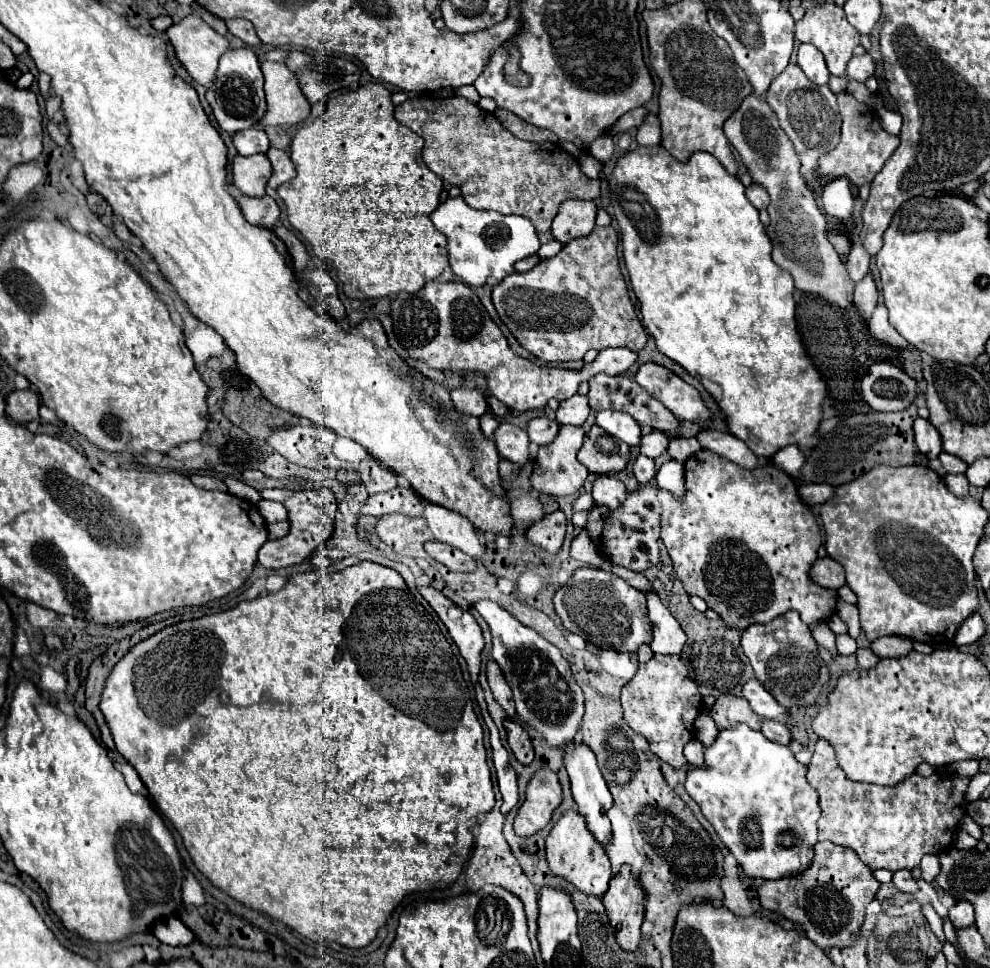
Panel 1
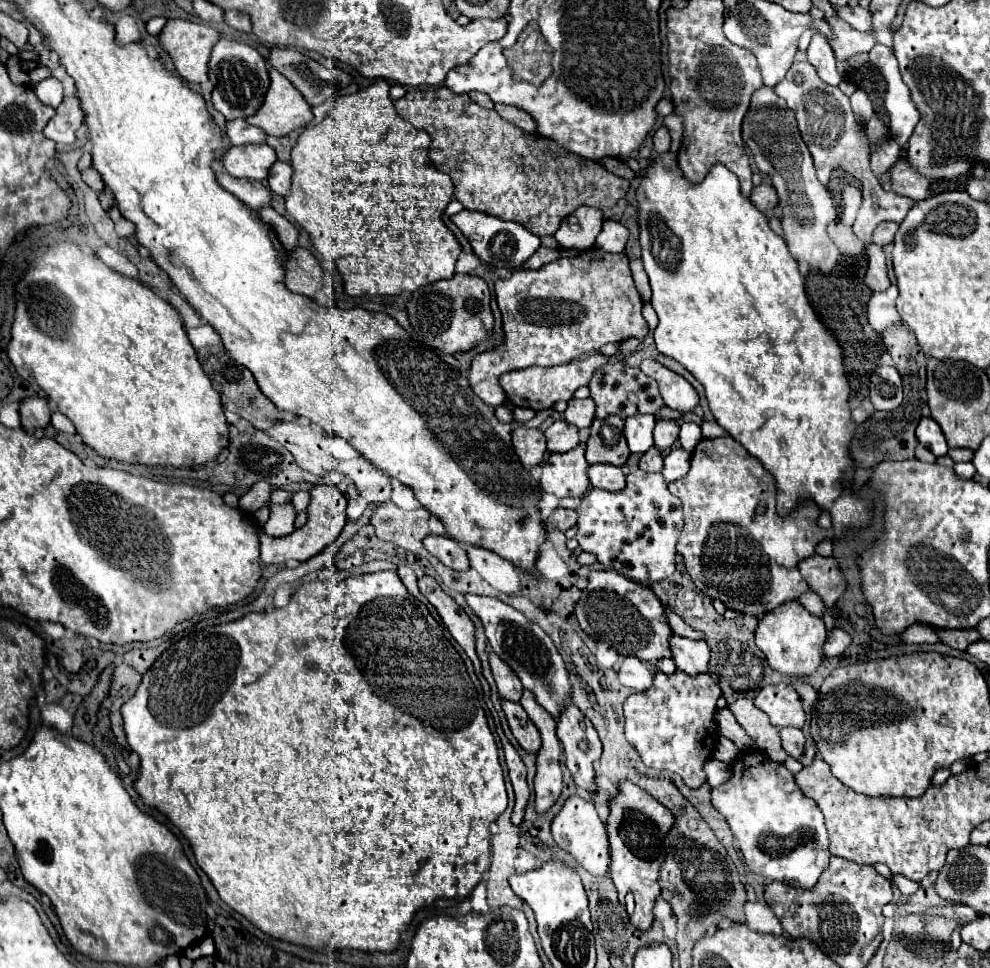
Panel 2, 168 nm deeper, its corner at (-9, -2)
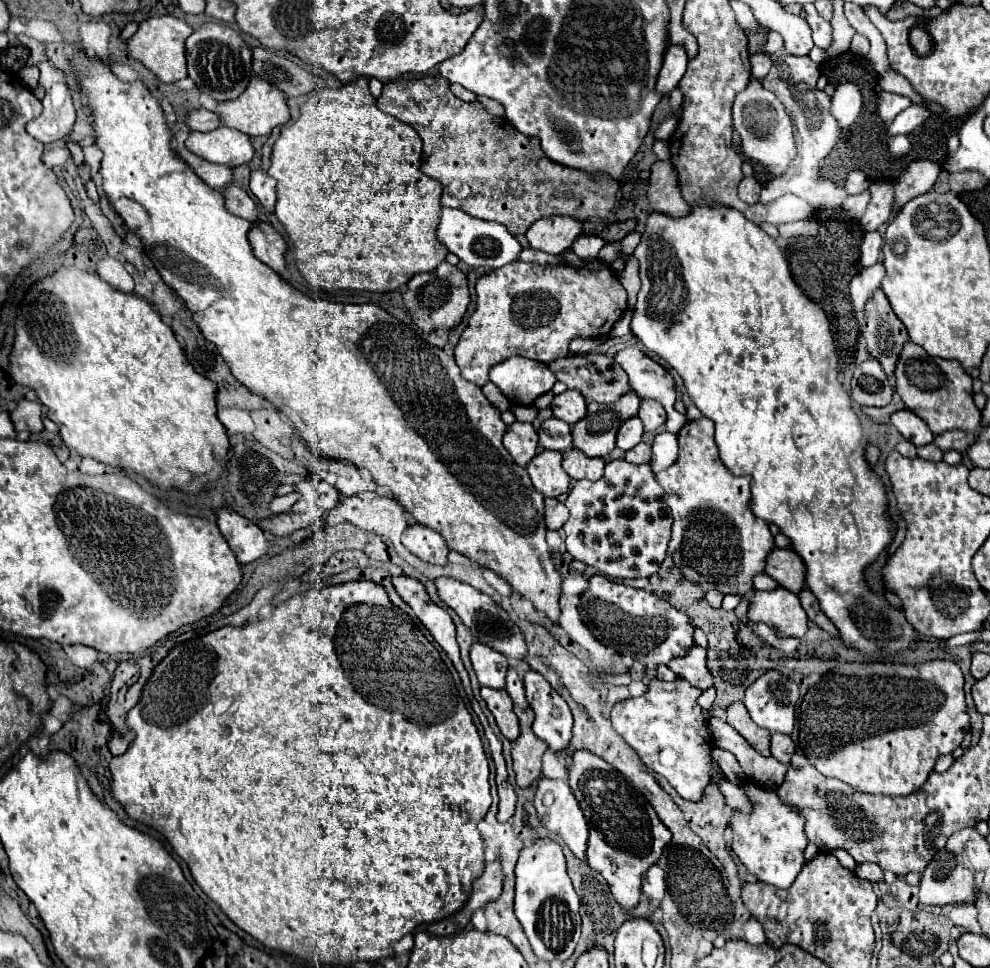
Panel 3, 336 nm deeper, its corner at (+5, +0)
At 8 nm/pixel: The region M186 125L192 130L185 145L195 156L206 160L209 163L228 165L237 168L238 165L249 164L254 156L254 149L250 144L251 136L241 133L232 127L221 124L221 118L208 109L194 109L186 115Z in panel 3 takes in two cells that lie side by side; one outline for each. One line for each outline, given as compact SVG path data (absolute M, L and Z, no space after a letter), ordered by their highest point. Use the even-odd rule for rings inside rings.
M206 108L190 110L185 118L186 125L195 131L209 132L221 124L221 118Z
M220 124L209 132L192 130L185 145L202 160L237 168L238 165L249 164L255 157L250 140L251 136Z

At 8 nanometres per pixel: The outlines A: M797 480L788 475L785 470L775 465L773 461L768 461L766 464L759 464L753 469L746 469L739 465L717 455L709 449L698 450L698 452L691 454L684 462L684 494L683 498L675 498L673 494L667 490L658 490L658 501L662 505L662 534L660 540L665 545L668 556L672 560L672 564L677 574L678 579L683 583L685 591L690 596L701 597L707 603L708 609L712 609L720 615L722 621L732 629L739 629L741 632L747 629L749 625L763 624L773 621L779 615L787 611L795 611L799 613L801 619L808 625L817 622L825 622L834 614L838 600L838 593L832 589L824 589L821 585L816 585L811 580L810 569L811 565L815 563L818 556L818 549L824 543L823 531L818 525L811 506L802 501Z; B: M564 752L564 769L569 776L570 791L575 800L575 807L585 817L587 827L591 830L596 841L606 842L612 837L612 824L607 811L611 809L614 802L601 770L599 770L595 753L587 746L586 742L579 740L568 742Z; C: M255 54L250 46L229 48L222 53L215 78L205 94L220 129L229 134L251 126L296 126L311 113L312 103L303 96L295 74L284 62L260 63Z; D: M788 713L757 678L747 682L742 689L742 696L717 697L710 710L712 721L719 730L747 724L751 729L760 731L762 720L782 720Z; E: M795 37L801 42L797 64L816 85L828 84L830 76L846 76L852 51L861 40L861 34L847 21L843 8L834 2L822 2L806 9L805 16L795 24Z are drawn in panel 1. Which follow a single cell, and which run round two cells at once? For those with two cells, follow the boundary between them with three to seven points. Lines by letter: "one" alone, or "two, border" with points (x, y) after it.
A: one
B: one
C: two, border (261, 63), (259, 68), (263, 76), (265, 109), (264, 114), (256, 122), (256, 126)
D: two, border (742, 695), (748, 705), (762, 719)
E: two, border (801, 43), (804, 41), (810, 42), (822, 54), (830, 75)

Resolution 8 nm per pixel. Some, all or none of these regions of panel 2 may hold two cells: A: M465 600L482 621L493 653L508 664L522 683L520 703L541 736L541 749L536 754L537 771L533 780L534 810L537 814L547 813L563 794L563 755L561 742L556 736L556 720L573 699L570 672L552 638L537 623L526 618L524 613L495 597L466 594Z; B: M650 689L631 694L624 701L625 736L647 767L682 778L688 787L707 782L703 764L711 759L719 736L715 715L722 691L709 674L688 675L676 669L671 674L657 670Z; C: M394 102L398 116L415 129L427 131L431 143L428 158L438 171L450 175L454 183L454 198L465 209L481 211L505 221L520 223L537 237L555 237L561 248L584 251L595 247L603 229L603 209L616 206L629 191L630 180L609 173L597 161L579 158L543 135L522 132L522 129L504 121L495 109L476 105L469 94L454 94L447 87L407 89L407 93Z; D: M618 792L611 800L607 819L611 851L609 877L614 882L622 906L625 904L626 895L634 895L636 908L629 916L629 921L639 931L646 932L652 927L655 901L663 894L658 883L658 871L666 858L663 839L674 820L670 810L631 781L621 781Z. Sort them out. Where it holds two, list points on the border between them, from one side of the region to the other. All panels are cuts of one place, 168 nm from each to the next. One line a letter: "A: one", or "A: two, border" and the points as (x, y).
A: two, border (523, 690), (527, 689), (555, 721)
B: one
C: two, border (601, 210), (586, 205), (578, 206), (560, 223), (553, 235)
D: one

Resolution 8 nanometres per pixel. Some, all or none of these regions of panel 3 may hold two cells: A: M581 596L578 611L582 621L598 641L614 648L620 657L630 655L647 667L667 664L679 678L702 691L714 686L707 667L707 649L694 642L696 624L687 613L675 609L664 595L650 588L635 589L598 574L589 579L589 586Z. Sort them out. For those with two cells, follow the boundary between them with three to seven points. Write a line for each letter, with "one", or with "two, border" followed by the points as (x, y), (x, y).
A: two, border (695, 644), (685, 655), (675, 656), (667, 664)

